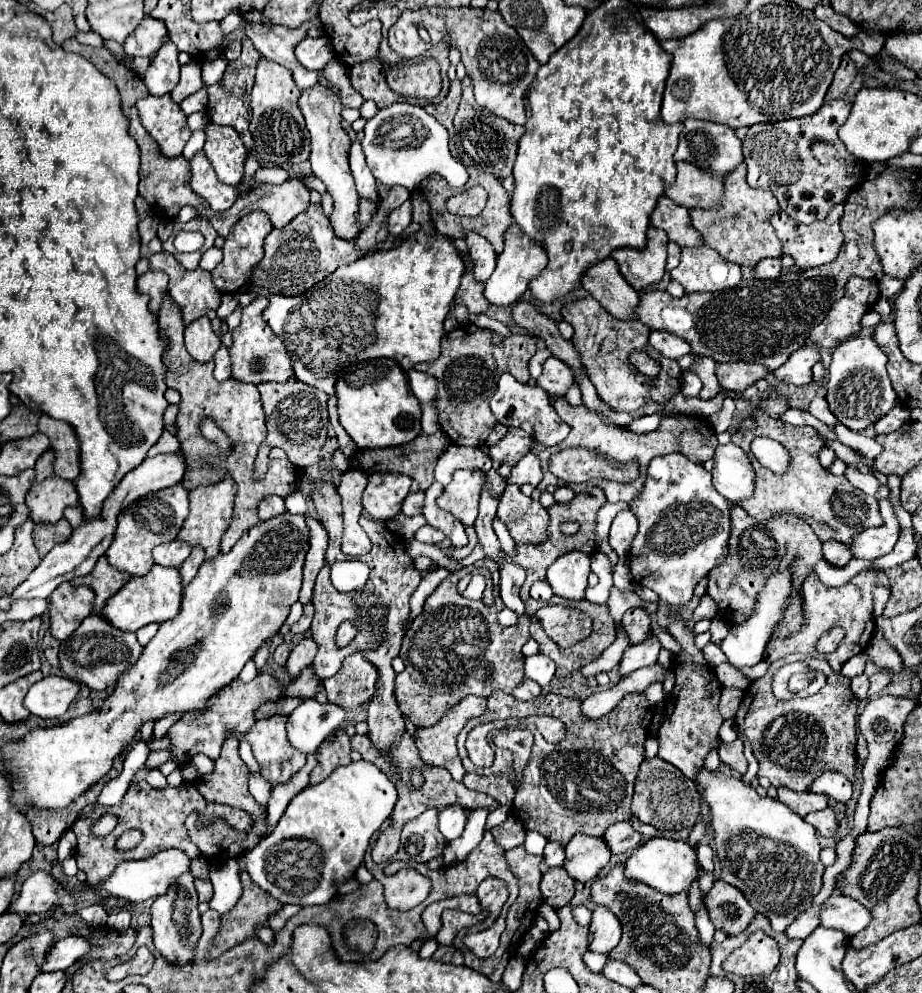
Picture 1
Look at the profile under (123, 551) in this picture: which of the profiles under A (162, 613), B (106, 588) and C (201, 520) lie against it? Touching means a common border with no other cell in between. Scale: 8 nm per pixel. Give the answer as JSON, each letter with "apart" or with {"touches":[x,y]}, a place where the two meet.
{"A":{"touches":[144,574]},"B":{"touches":[115,567]},"C":{"touches":[186,516]}}

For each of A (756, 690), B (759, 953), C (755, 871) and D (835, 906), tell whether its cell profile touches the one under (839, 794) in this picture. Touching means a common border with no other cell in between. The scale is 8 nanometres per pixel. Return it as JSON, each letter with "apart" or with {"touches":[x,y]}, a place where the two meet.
{"A":{"touches":[831,771]},"B":"apart","C":"apart","D":"apart"}

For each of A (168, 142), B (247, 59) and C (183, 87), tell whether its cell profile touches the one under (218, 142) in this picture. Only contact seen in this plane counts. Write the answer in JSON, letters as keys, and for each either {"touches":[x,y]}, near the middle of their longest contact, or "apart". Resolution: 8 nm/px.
{"A":"apart","B":{"touches":[235,130]},"C":"apart"}

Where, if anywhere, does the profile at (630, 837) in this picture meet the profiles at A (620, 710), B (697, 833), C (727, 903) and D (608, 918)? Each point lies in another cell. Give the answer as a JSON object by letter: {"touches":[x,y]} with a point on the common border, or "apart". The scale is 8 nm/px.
{"A":{"touches":[614,824]},"B":"apart","C":"apart","D":"apart"}

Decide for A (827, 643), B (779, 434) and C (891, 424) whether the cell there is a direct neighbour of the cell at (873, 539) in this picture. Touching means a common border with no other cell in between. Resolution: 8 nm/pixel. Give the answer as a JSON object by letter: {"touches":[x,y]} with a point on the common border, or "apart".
{"A":"apart","B":{"touches":[869,527]},"C":"apart"}

